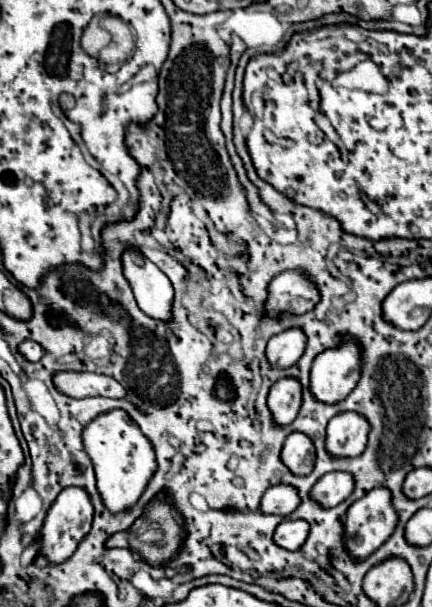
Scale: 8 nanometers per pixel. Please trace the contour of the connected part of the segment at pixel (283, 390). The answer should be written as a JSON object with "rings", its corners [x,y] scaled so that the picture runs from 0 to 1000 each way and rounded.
{"rings":[[[655,621],[641,628],[618,654],[618,667],[641,700],[674,697],[697,674],[697,631],[683,621]]]}

